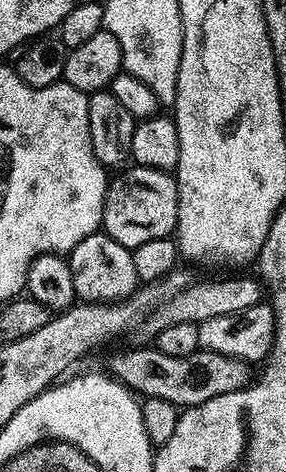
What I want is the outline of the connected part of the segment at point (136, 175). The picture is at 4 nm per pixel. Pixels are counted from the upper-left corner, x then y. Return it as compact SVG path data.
M138 165L128 166L127 169L123 179L110 180L107 199L103 202L102 230L128 249L145 245L145 241L174 236L179 220L179 194L174 174Z

